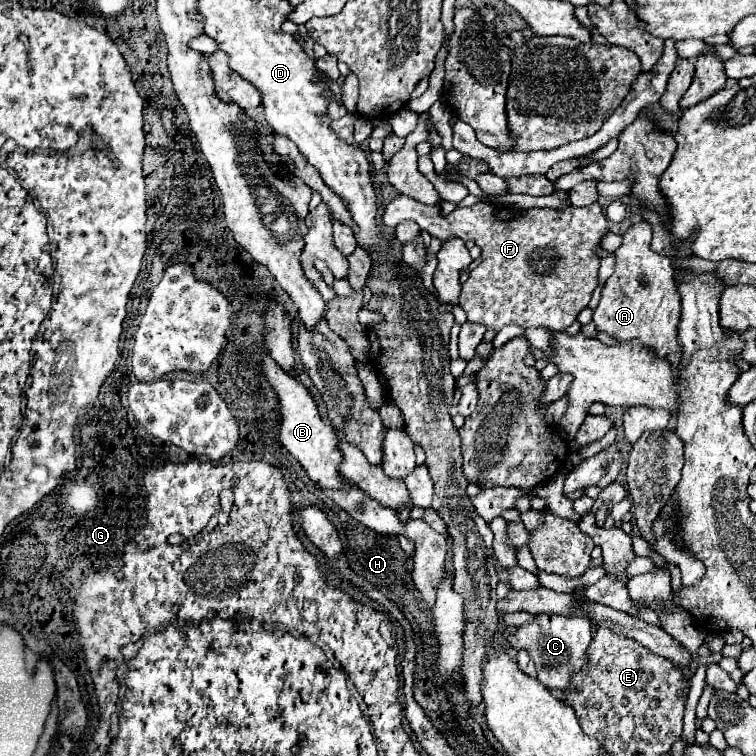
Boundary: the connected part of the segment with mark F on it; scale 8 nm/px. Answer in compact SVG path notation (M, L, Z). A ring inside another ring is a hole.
M398 195L384 211L382 225L396 227L400 221L412 219L420 225L422 231L428 231L430 237L440 241L448 241L454 237L472 239L480 249L480 265L470 271L466 283L462 283L460 307L466 311L470 323L482 323L488 329L500 331L506 325L520 325L528 327L546 327L550 331L564 331L572 325L578 313L588 305L592 291L596 289L596 275L600 267L600 241L610 231L608 219L602 213L598 203L586 207L566 207L566 209L508 209L500 203L492 201L478 201L470 207L456 207L448 217L442 215L440 207L430 207L424 203L414 201L412 197Z

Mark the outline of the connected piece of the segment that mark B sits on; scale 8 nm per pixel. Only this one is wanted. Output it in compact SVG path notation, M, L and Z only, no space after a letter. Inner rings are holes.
M266 355L260 361L260 369L280 403L280 415L282 415L282 423L280 423L280 431L278 431L280 443L288 449L290 455L294 455L294 459L304 467L304 471L308 473L308 477L312 481L316 481L328 489L340 487L342 481L346 481L346 479L336 469L342 459L342 453L336 449L336 435L332 433L332 425L328 425L324 419L320 419L320 413L316 411L316 403L312 401L312 397L308 395L304 385L300 385L294 377L284 373L272 357Z

